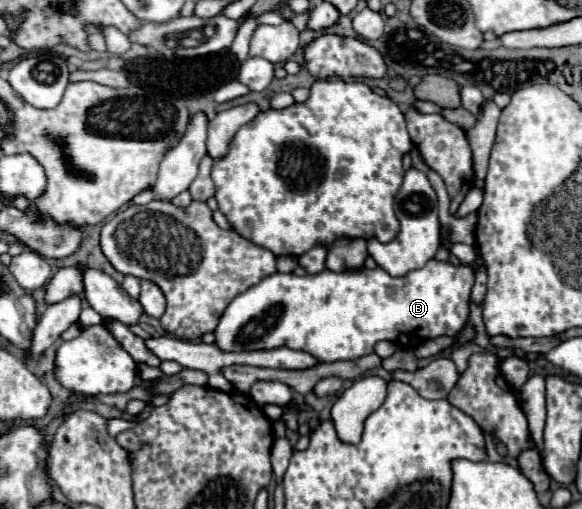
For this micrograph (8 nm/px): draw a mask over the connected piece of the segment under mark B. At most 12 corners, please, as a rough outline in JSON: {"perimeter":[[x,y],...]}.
{"perimeter":[[436,259],[274,273],[226,307],[224,353],[328,363],[464,327],[474,273]]}

